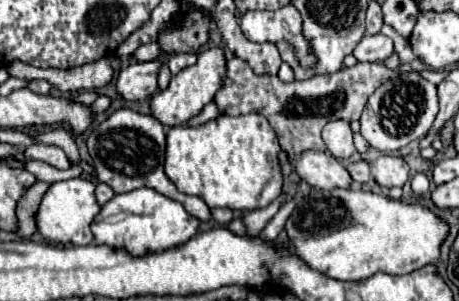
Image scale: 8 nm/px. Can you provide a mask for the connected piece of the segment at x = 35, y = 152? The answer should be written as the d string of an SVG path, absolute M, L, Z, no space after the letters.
M31 144L31 146L27 146L27 148L25 148L25 152L23 152L23 154L27 154L27 158L31 158L31 160L47 162L47 164L51 164L51 166L59 168L59 170L65 170L65 168L69 168L69 166L71 166L71 162L69 162L69 158L65 156L65 152L63 152L61 148L57 148L57 146Z

